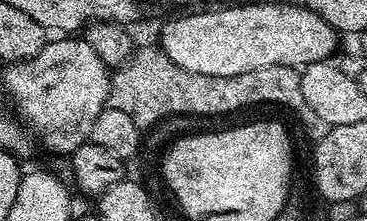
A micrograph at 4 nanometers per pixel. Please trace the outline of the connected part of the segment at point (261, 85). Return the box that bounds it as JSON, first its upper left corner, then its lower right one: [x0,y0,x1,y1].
[109,46,314,129]

